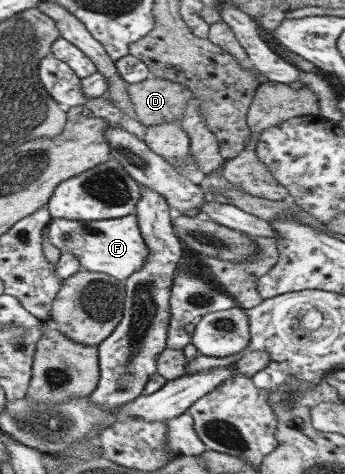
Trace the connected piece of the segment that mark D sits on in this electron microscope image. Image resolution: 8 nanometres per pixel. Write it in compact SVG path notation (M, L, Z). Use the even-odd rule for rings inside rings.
M159 76L129 83L128 93L138 121L146 128L174 120L181 121L186 104L193 97L193 92L187 86Z

